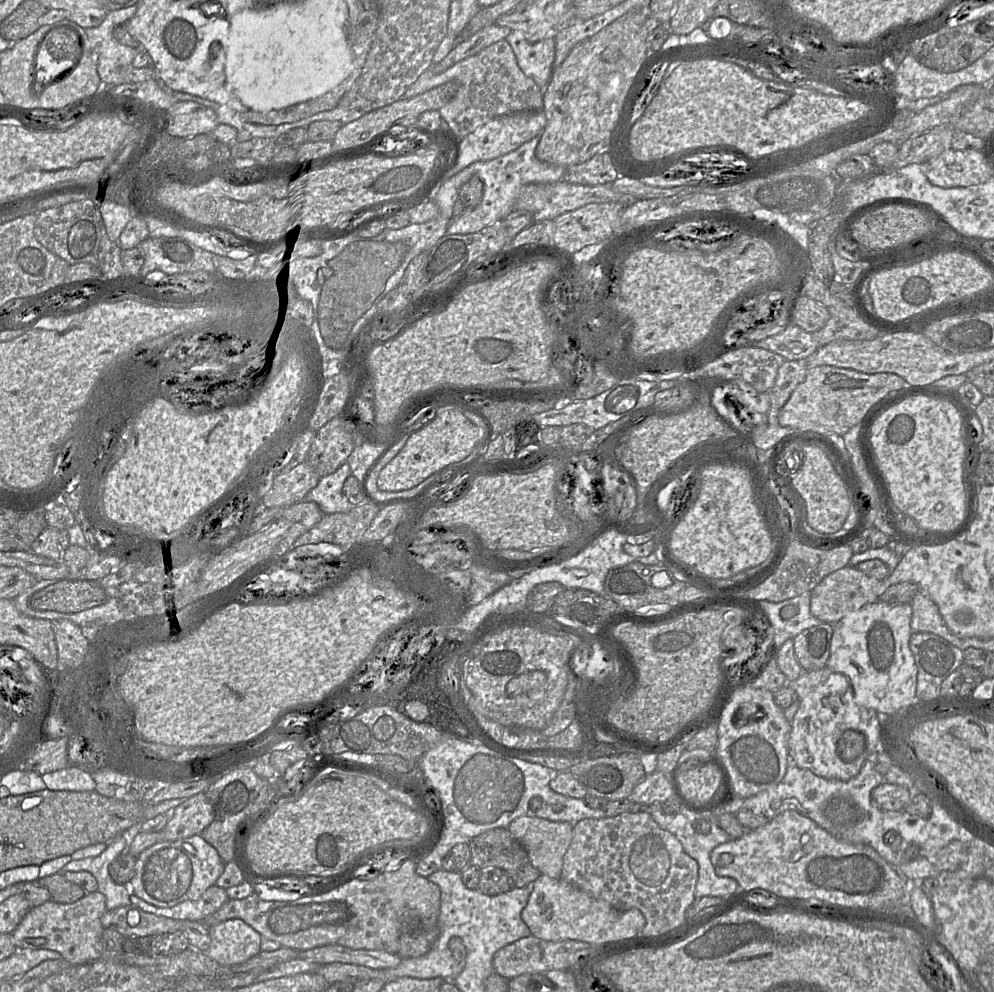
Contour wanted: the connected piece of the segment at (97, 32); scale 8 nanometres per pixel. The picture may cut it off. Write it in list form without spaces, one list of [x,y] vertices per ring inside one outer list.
[[[137,6],[108,11],[97,27],[85,29],[88,41],[92,44],[92,57],[103,86],[116,86],[128,83],[121,75],[121,68],[132,63],[139,52],[118,42],[113,35],[116,26],[125,24],[136,13]]]

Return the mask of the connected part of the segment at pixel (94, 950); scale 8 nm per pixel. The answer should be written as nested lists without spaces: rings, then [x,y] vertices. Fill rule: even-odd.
[[[99,891],[86,893],[80,900],[62,904],[52,899],[31,907],[11,933],[17,949],[47,949],[60,953],[71,965],[91,963],[104,956],[102,915],[107,911],[106,898]]]

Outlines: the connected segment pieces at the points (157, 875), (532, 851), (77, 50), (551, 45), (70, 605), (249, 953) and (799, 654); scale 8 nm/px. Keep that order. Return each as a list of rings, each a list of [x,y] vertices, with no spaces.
[[[200,834],[193,835],[191,837],[176,840],[176,841],[161,841],[145,849],[137,857],[136,864],[135,864],[135,875],[129,883],[129,887],[130,887],[131,893],[135,894],[137,897],[148,902],[149,904],[152,904],[156,907],[169,908],[186,900],[198,899],[209,887],[215,885],[216,881],[223,873],[224,867],[225,867],[225,862],[221,859],[217,850],[212,845],[210,845]]]
[[[529,810],[527,816],[521,816],[512,821],[508,830],[524,847],[532,865],[541,874],[560,879],[564,856],[571,844],[574,827],[568,822],[555,822],[539,818]]]
[[[64,19],[54,24],[48,24],[54,27],[42,40],[35,58],[35,79],[34,83],[48,85],[51,79],[58,79],[64,76],[74,65],[82,53],[81,40],[78,33],[71,27],[76,23]]]
[[[511,31],[506,37],[522,72],[541,88],[548,85],[555,60],[555,39],[550,35],[538,42],[528,42],[522,32]]]
[[[62,579],[34,593],[30,604],[35,610],[77,613],[99,606],[106,600],[107,594],[99,583]]]
[[[233,918],[208,928],[210,945],[206,954],[222,965],[237,965],[260,953],[261,935],[241,919]]]
[[[823,622],[805,629],[793,639],[795,655],[805,671],[816,671],[826,666],[832,635],[832,625]]]

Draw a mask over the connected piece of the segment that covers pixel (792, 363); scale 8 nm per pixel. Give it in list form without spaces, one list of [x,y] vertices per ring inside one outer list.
[[[805,358],[786,360],[779,368],[773,387],[769,390],[770,409],[765,418],[774,420],[780,409],[789,399],[791,393],[800,384],[807,373]]]

